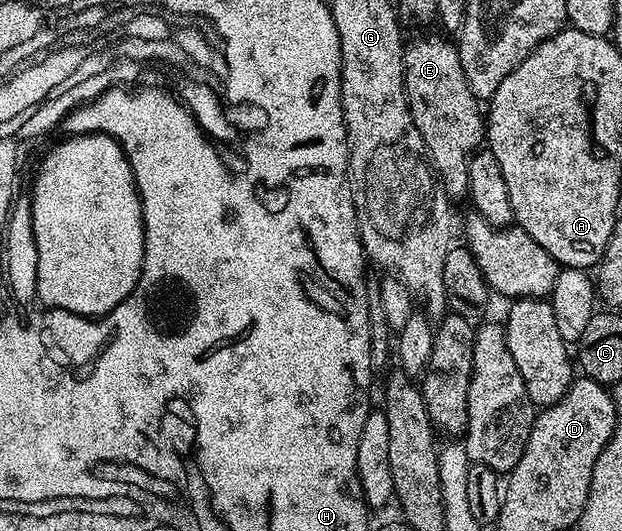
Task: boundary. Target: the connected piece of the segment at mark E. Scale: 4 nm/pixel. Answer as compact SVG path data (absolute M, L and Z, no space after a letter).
M438 35L419 36L412 44L410 41L406 45L403 54L403 85L407 91L411 117L421 134L423 145L427 148L427 158L437 173L438 183L442 184L452 201L458 202L467 196L471 154L480 151L485 140L485 116L481 111L480 101L475 99L473 90L469 90L469 82L465 82L465 70L461 70L458 47L452 41L450 44L446 35Z

